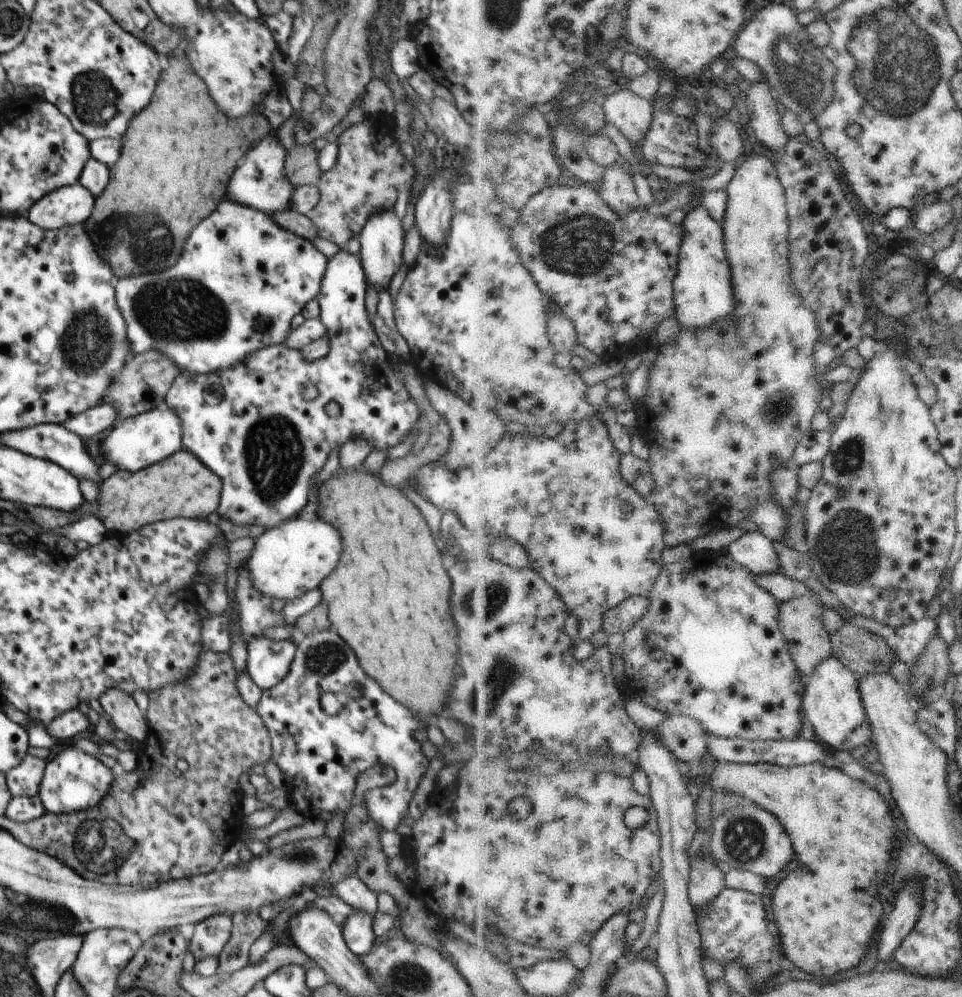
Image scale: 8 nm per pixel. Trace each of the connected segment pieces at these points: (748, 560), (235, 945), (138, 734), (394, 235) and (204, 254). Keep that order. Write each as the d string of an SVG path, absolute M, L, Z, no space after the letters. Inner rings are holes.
M762 531L749 532L729 549L730 555L756 576L782 573L780 554L774 541Z
M236 913L232 920L229 943L218 958L218 974L230 974L248 965L250 946L262 936L267 925L258 913Z
M116 686L107 690L98 700L102 705L104 715L112 722L118 730L126 732L130 739L140 744L146 740L149 733L149 723L140 711L132 695L122 692Z
M393 207L386 211L375 211L359 234L361 249L359 257L366 275L367 283L374 288L389 288L392 276L400 270L403 263L403 244L405 234L403 233L401 220L396 217Z
M228 199L222 201L210 216L207 216L196 225L196 228L190 234L190 238L186 240L181 254L182 256L176 262L176 266L172 266L164 272L150 272L150 274L120 278L115 286L115 297L119 311L127 324L127 337L130 340L131 352L143 353L148 352L150 349L159 350L160 353L170 357L171 361L179 366L182 373L190 373L191 376L198 373L216 373L228 367L232 368L236 365L236 362L243 361L254 351L267 346L282 344L291 329L290 322L292 322L292 318L296 314L302 313L310 300L317 298L321 289L321 280L327 267L326 256L312 245L312 241L278 226L270 218L270 215L254 208L233 203Z

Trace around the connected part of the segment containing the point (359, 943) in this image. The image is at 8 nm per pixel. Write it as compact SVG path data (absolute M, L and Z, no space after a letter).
M366 911L349 914L342 922L341 929L348 948L357 957L367 953L377 941L371 915Z

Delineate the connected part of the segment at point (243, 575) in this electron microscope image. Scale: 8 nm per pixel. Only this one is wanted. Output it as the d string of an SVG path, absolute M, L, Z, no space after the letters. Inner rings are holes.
M247 560L238 570L236 600L238 600L238 626L246 642L250 637L264 637L264 629L284 624L281 612L276 613L271 610L272 599L258 592L252 584Z

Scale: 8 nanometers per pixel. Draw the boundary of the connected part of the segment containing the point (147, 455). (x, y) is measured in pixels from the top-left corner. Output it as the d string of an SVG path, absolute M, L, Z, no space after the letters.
M162 402L152 410L119 420L95 452L113 462L119 470L138 472L182 449L182 429L179 416Z

